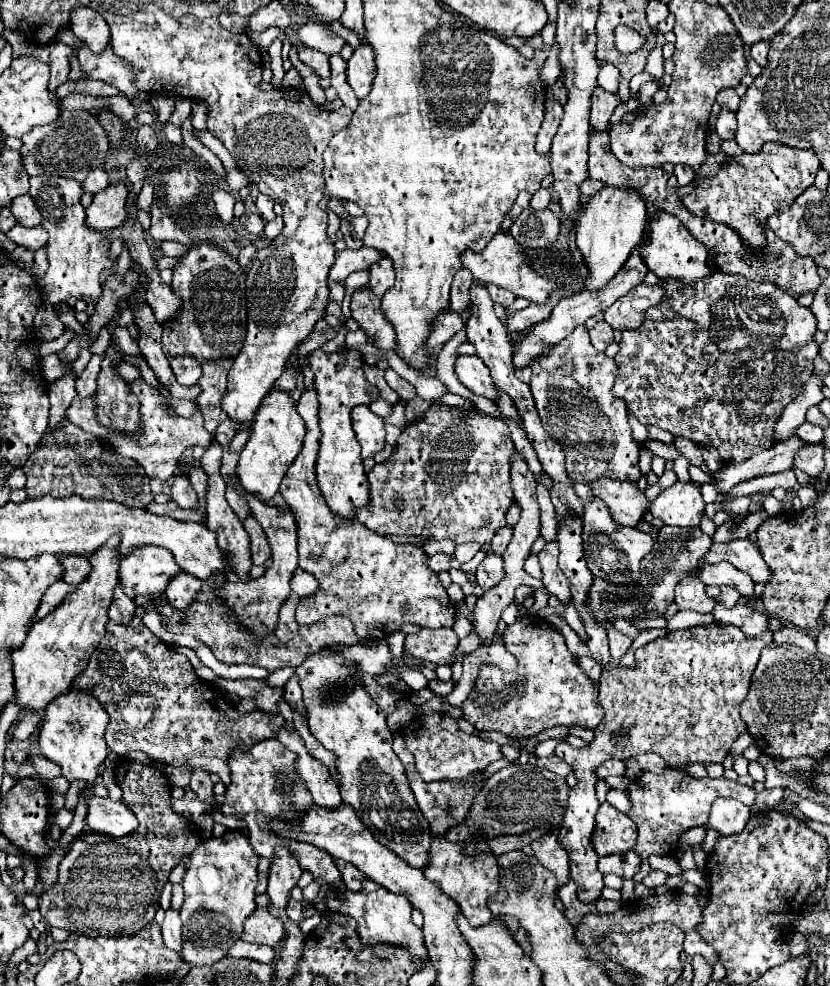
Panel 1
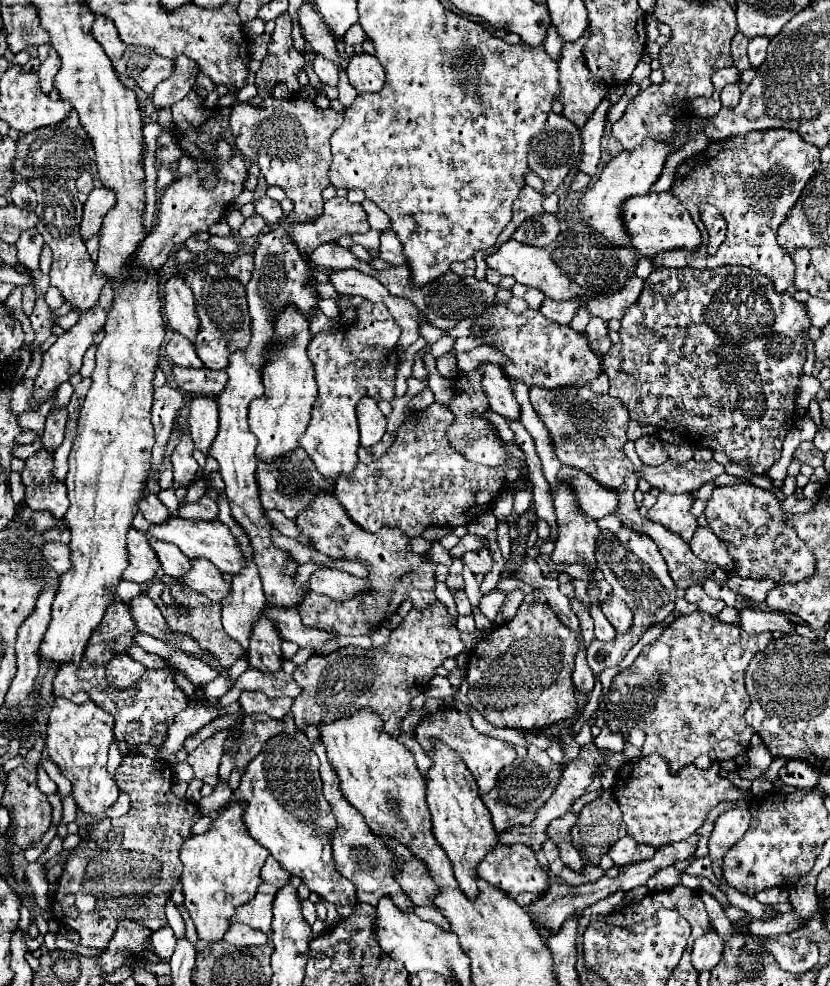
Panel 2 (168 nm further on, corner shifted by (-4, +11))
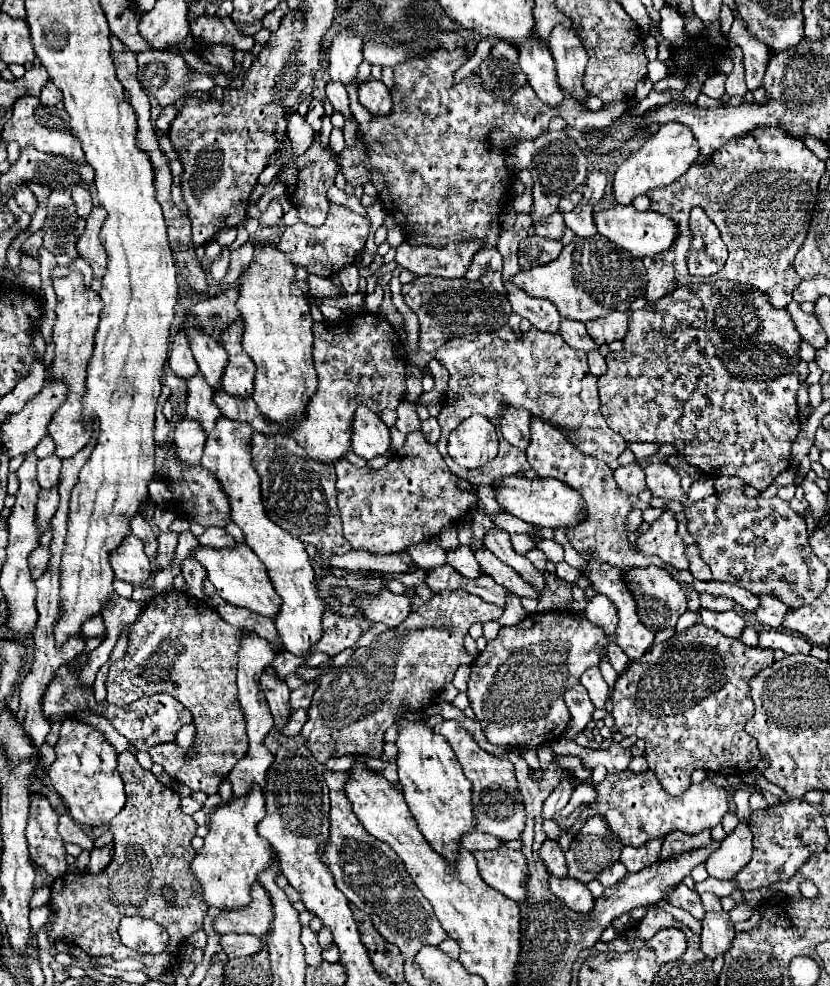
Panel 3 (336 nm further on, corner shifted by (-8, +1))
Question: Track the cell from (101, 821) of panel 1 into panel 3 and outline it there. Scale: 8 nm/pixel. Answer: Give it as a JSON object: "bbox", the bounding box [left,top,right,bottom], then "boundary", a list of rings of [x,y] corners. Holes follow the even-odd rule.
{"bbox":[49,716,125,826],"boundary":[[[67,716],[61,724],[59,742],[55,746],[55,762],[49,768],[49,778],[55,792],[67,804],[71,818],[85,826],[105,826],[125,806],[123,780],[117,770],[117,752],[109,740],[93,726],[83,720]]]}

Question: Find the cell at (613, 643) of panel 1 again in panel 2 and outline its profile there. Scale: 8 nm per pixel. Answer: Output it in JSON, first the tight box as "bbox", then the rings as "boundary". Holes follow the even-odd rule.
{"bbox":[601,596,633,632],"boundary":[[[611,596],[611,600],[601,604],[601,612],[607,616],[607,620],[613,624],[613,628],[617,632],[627,632],[633,620],[633,612],[627,608],[627,604],[623,604],[623,600],[619,600],[617,596]]]}

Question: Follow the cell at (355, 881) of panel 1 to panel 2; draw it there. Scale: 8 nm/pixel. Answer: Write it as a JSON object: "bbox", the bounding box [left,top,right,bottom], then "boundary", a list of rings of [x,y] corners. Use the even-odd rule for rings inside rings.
{"bbox":[313,740,415,912],"boundary":[[[321,740],[313,742],[313,750],[321,760],[319,770],[321,770],[321,780],[323,780],[323,794],[327,798],[327,802],[331,804],[331,810],[337,820],[337,828],[331,834],[333,836],[331,848],[333,848],[333,860],[335,860],[339,874],[353,882],[359,902],[367,902],[367,904],[375,906],[377,900],[381,900],[383,896],[391,896],[391,900],[395,900],[395,904],[399,904],[399,908],[407,908],[409,912],[413,912],[415,904],[411,904],[407,900],[407,894],[399,888],[399,884],[395,880],[395,860],[391,860],[391,852],[387,852],[387,848],[383,848],[383,840],[379,840],[371,832],[371,828],[367,828],[363,816],[351,804],[347,804],[343,794],[339,792],[339,778],[335,776],[335,770],[331,768],[331,764],[327,760],[323,742]]]}

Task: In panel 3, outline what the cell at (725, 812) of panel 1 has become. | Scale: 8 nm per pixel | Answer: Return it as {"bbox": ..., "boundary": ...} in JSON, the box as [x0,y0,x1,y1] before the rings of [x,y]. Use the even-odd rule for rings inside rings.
{"bbox":[707,820,751,880],"boundary":[[[745,820],[725,836],[721,846],[707,858],[707,872],[719,880],[731,880],[751,860],[751,830]]]}

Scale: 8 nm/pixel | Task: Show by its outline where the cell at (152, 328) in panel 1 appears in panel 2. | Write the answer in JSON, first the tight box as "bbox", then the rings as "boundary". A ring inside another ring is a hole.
{"bbox":[173,366,227,396],"boundary":[[[173,366],[173,378],[175,384],[185,392],[205,392],[205,396],[219,396],[223,392],[223,386],[227,384],[225,370],[187,370],[181,366]]]}

